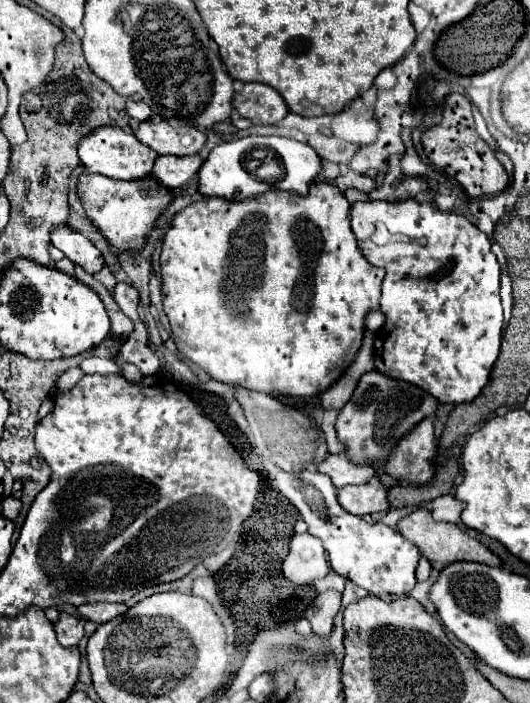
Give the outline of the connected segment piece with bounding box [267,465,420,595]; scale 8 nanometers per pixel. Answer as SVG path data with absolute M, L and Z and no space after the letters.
M272 465L272 469L267 476L269 484L276 487L288 501L292 501L292 505L306 521L308 531L322 539L330 565L334 565L338 575L354 581L372 595L406 595L414 589L420 553L408 539L384 523L366 523L362 517L342 509L328 475L310 469L300 473L286 473L276 465Z

